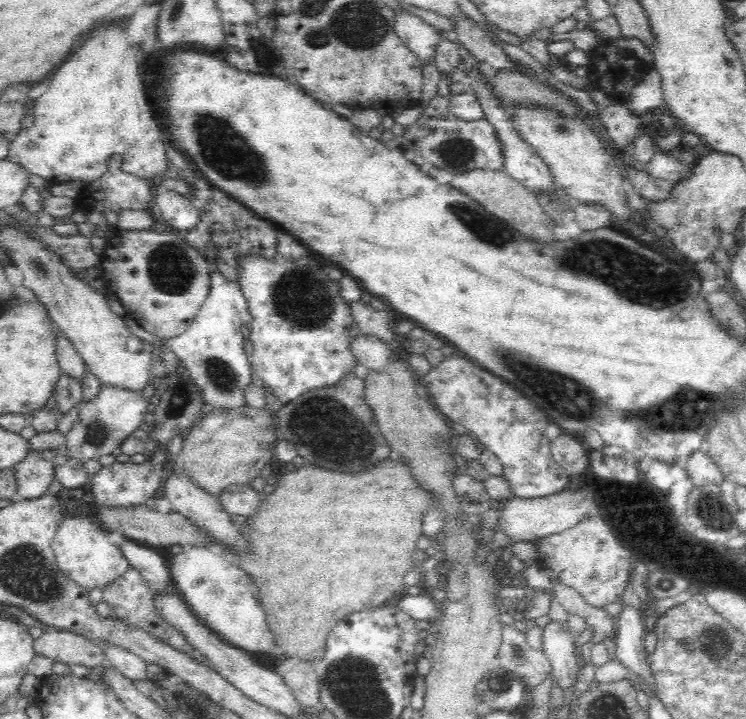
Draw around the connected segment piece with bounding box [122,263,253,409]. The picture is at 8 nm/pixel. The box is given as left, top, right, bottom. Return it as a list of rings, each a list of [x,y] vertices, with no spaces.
[[[210,263],[211,284],[207,299],[196,313],[192,324],[180,336],[162,340],[146,332],[132,317],[125,314],[123,319],[135,337],[153,346],[153,355],[159,356],[164,348],[174,352],[179,361],[188,369],[188,374],[202,392],[204,404],[214,409],[240,408],[247,404],[245,388],[253,382],[249,357],[244,352],[243,334],[240,328],[251,315],[248,303],[237,282],[227,280],[214,263]]]

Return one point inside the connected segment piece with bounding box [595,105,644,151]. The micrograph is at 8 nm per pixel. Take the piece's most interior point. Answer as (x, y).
(621, 125)

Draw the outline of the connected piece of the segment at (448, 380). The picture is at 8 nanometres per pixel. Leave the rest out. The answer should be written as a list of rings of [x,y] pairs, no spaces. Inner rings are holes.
[[[458,354],[445,358],[439,365],[431,367],[419,380],[428,391],[430,402],[450,424],[462,424],[466,428],[466,434],[474,438],[481,449],[489,450],[498,457],[503,468],[501,476],[510,484],[512,496],[540,498],[571,489],[569,474],[552,458],[549,447],[551,441],[544,435],[544,430],[550,423],[548,415],[530,399],[514,390],[515,387],[504,384],[500,378],[484,372],[476,363]]]

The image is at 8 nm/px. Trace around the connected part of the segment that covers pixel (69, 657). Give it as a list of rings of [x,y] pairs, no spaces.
[[[46,630],[34,640],[32,646],[35,655],[42,655],[54,663],[80,665],[90,669],[105,663],[104,651],[95,641],[70,631]]]

